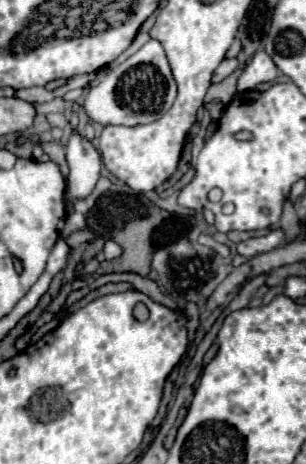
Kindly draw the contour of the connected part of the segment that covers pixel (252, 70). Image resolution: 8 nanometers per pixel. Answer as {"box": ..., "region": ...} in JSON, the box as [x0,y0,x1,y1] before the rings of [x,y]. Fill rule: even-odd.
{"box":[238,50,278,92],"region":[[[260,50],[260,52],[256,52],[256,54],[248,60],[246,68],[242,70],[242,74],[240,74],[240,78],[238,78],[238,92],[254,90],[258,84],[270,82],[270,80],[274,80],[276,76],[278,76],[276,64],[272,62],[272,58],[270,58],[264,50]]]}

